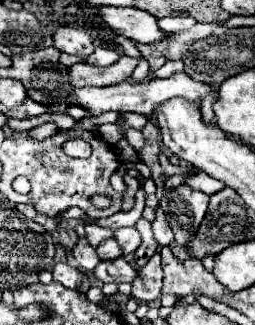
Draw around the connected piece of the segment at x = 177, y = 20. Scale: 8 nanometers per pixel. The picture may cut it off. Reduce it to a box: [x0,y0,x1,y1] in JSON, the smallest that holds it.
[160,16,196,32]

